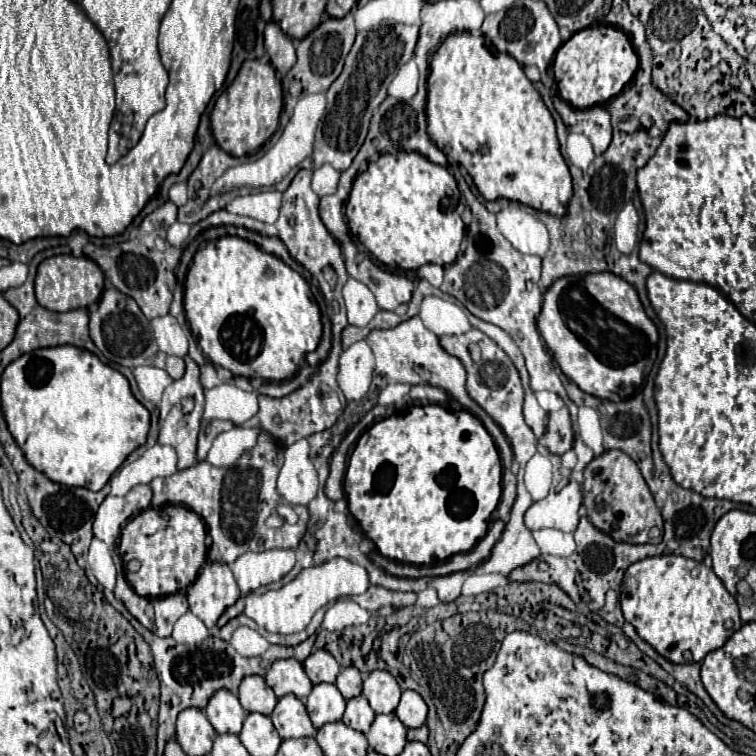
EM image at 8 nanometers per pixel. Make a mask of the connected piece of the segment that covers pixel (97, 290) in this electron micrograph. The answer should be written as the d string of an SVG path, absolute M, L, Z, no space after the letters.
M70 254L52 256L42 260L36 272L36 300L40 306L54 312L88 308L90 304L98 302L102 290L104 290L104 274L100 272L100 266L86 256L78 258Z

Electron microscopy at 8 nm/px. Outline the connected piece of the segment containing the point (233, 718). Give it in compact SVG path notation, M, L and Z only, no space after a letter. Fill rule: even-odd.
M220 688L220 692L214 692L214 696L212 696L212 700L208 700L208 706L204 712L218 734L226 734L226 732L240 734L242 722L248 714L248 712L244 712L240 700L226 688Z

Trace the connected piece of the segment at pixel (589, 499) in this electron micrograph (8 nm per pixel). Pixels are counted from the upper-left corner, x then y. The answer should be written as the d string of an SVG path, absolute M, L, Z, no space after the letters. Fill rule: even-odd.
M604 450L584 468L584 506L590 522L618 542L658 544L662 540L662 516L636 462L620 450Z

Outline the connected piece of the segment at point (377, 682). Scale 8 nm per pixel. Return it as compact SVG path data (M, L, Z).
M372 670L364 680L364 698L370 702L376 714L390 714L400 702L400 686L396 678L386 670Z

